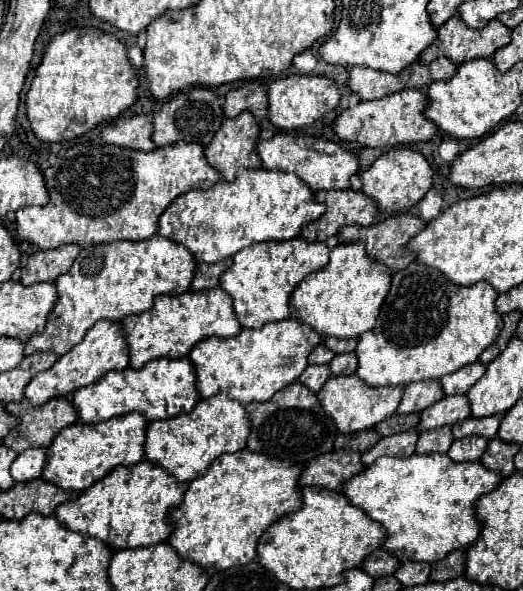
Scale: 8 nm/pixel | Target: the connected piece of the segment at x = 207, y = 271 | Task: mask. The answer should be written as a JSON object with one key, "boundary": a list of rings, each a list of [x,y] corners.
{"boundary":[[[228,259],[220,261],[220,263],[198,263],[196,265],[196,271],[194,271],[194,279],[192,279],[192,285],[190,289],[212,289],[212,287],[218,287],[218,277],[228,269]]]}

